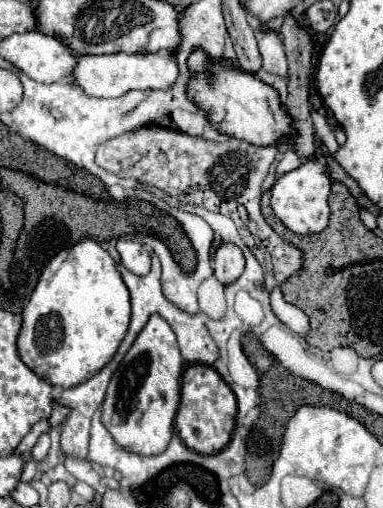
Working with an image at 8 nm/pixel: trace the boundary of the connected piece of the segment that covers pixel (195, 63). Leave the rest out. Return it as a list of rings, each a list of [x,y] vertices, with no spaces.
[[[196,47],[188,55],[188,71],[192,73],[186,95],[196,103],[198,109],[206,111],[206,117],[214,129],[228,137],[248,141],[258,147],[276,145],[280,139],[286,139],[294,145],[298,131],[292,127],[294,119],[288,115],[288,109],[282,105],[280,95],[274,87],[256,79],[252,73],[236,69],[226,59],[214,59]]]

